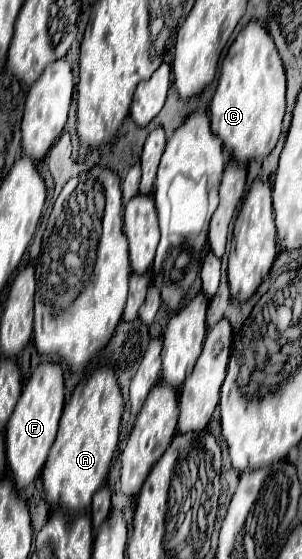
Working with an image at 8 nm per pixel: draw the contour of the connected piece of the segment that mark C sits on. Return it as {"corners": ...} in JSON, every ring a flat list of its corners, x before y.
{"corners":[[252,20,228,48,228,54,226,54,222,66,224,66,224,72,220,74,218,88,216,88,212,104,210,104,212,132,222,140,222,144,230,150,230,154,236,162,246,164,248,160,266,158,274,150,274,146,280,138,282,120,284,120,284,112,286,112,286,74,284,74,284,66,282,66,280,54,276,50,276,44,274,44,272,36,268,34,268,30,262,24,258,24,256,20]]}

